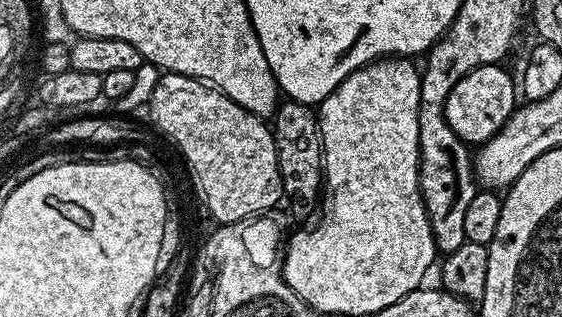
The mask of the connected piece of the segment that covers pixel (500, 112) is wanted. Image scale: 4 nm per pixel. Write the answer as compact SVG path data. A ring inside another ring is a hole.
M495 64L472 68L472 72L456 80L452 92L448 92L444 116L448 120L448 128L456 132L461 142L481 144L488 141L500 128L504 128L506 121L512 116L520 94L516 89L515 75L513 78L504 67L505 65Z

